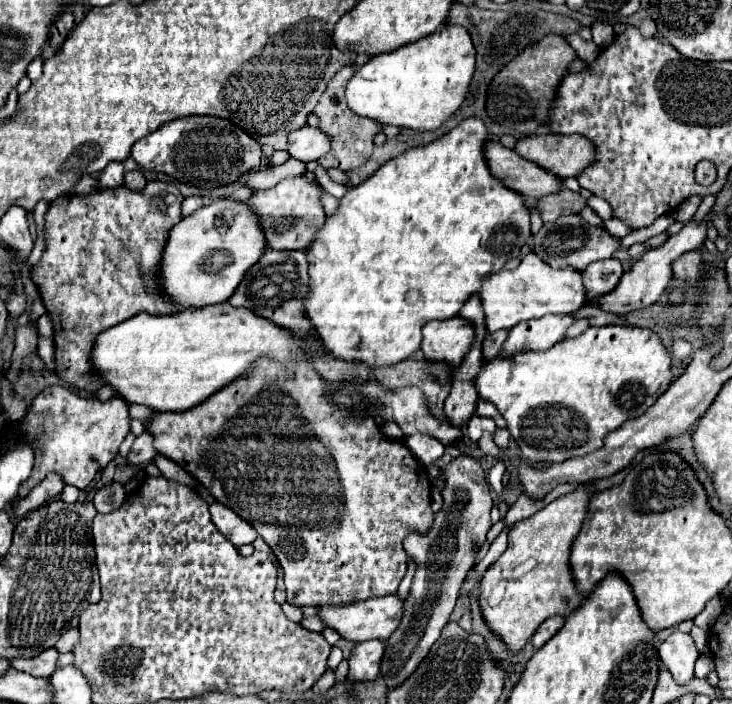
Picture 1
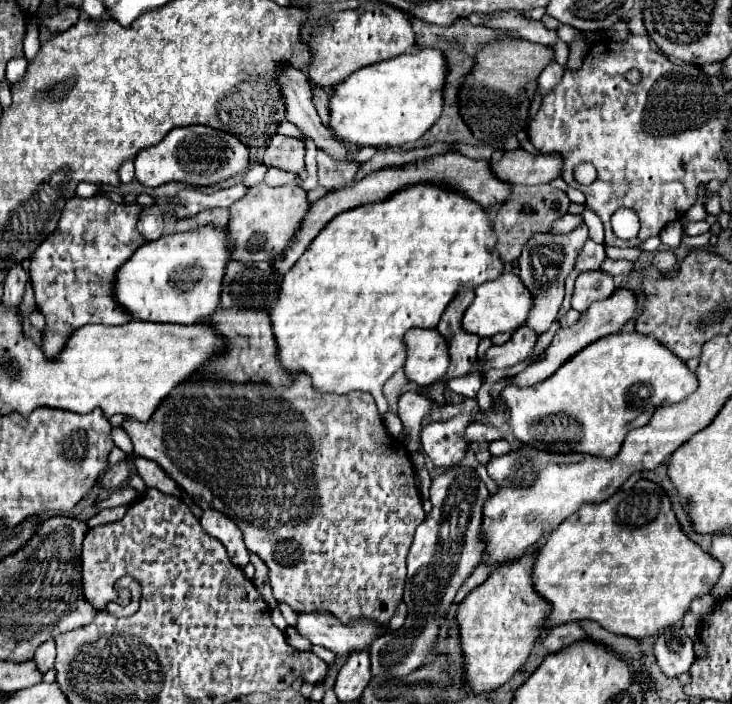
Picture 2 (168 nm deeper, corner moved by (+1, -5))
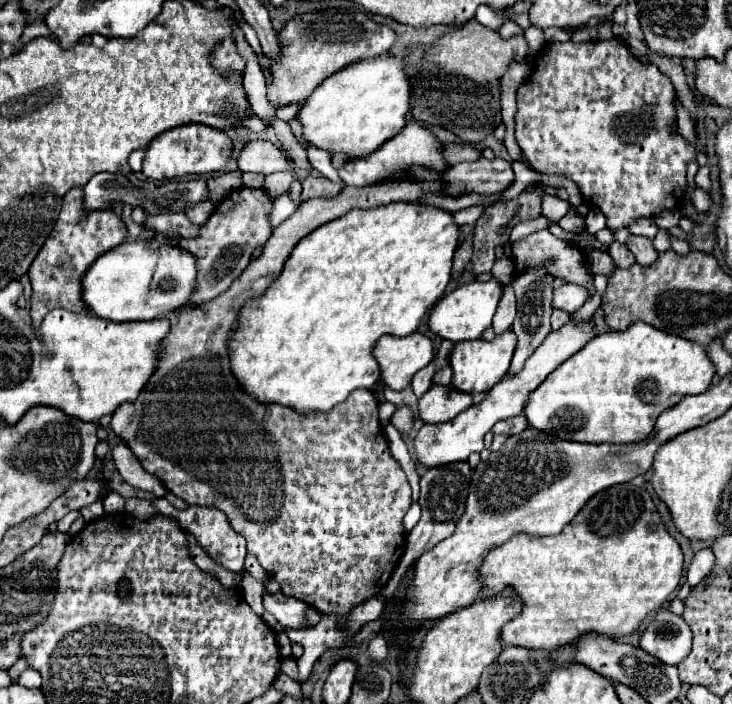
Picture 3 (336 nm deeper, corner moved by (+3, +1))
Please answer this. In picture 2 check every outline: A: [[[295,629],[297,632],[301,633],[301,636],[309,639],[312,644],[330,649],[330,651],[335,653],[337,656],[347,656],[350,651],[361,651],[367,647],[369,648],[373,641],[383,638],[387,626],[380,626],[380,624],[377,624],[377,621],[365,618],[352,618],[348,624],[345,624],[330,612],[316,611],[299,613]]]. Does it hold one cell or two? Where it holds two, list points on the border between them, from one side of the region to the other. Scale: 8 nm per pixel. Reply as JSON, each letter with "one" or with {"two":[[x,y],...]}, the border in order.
{"A":"one"}

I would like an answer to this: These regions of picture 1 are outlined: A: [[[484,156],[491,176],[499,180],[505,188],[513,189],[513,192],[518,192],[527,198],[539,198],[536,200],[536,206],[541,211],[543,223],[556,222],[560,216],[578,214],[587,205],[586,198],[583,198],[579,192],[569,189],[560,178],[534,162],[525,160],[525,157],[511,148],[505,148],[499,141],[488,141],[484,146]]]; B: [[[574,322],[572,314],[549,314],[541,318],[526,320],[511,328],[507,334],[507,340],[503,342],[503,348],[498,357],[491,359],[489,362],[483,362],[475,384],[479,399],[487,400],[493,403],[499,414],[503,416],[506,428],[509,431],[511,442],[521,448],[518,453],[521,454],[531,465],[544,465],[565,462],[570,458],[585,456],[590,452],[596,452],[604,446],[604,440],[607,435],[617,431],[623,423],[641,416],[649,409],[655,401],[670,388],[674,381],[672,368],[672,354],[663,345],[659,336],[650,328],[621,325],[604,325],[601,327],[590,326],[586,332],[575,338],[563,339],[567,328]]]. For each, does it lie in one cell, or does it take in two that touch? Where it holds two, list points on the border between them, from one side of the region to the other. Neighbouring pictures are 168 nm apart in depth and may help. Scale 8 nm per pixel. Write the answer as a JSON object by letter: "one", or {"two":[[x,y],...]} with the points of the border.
{"A":{"two":[[561,181],[556,191],[539,198]]},"B":{"two":[[562,338],[547,349],[521,351],[508,357],[497,357]]}}

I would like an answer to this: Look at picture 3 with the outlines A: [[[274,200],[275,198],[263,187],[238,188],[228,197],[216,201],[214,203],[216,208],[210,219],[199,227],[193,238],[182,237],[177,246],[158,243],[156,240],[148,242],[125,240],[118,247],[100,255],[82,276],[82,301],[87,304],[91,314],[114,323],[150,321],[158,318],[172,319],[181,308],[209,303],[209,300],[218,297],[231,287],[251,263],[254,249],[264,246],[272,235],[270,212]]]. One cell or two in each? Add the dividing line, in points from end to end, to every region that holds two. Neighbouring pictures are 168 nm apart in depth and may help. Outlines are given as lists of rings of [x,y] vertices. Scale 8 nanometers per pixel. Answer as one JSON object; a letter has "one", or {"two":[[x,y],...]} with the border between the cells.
{"A":{"two":[[176,246],[188,251],[196,259],[196,280],[193,291],[185,303],[186,306]]}}

